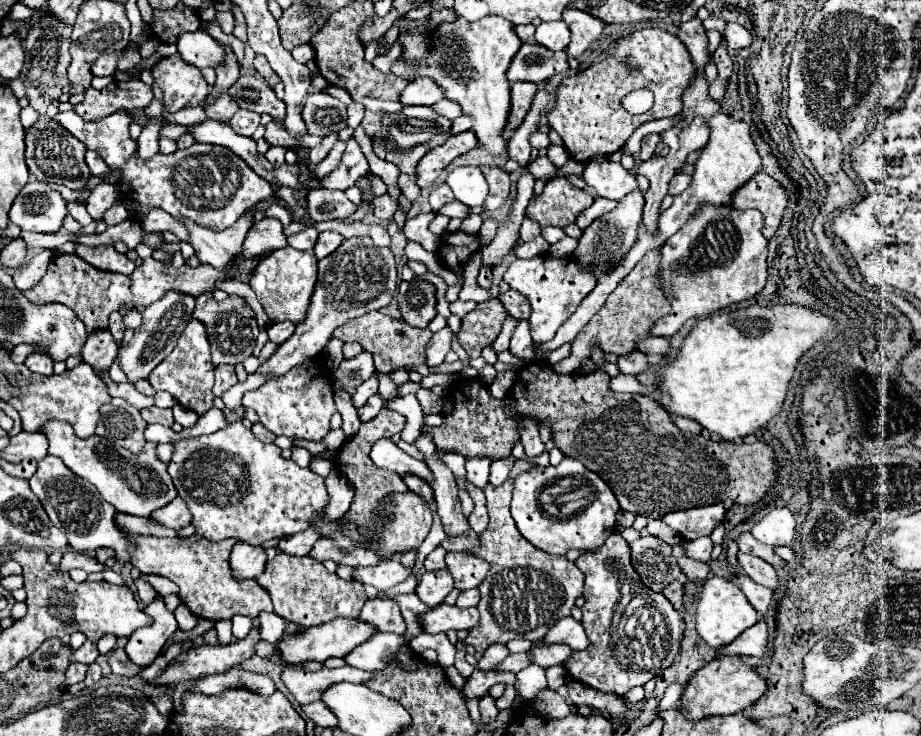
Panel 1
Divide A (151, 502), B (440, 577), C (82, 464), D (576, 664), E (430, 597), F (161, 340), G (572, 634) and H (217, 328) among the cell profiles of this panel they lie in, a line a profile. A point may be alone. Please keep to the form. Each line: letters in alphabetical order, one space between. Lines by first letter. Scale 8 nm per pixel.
A C
B E
D
F
G
H

